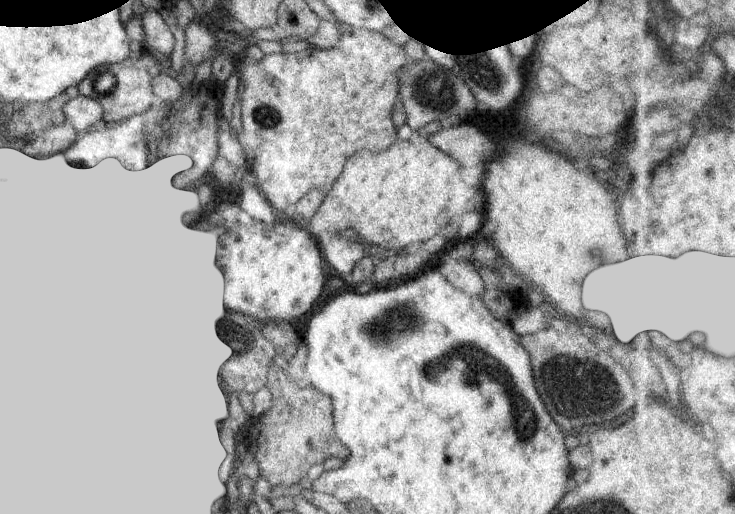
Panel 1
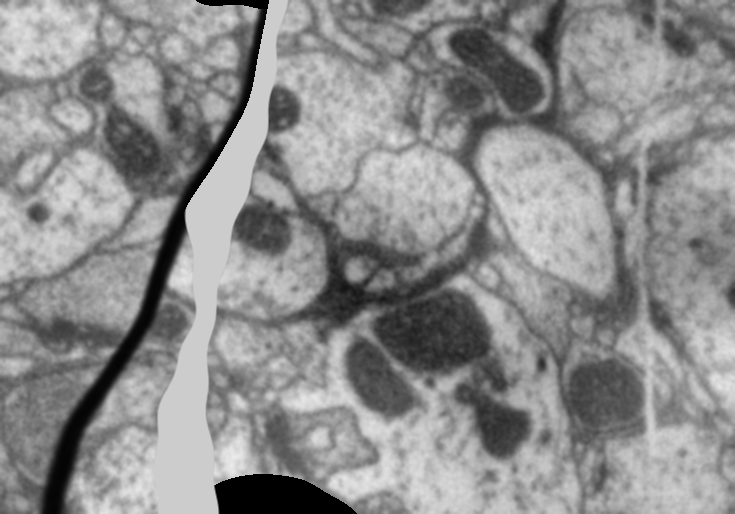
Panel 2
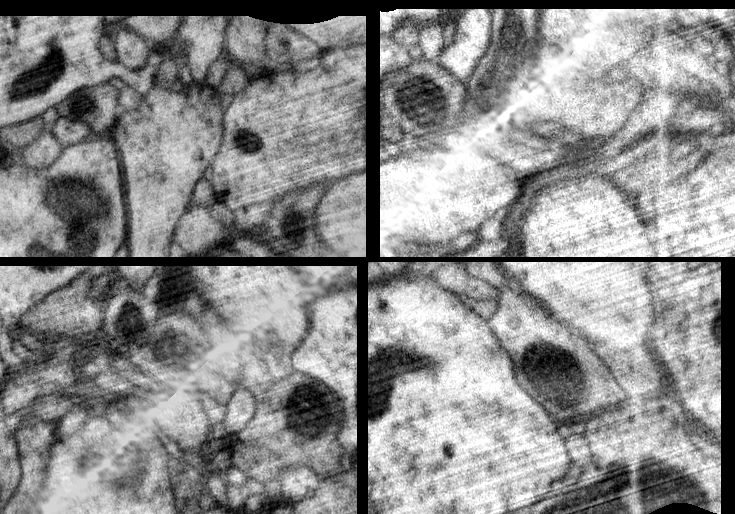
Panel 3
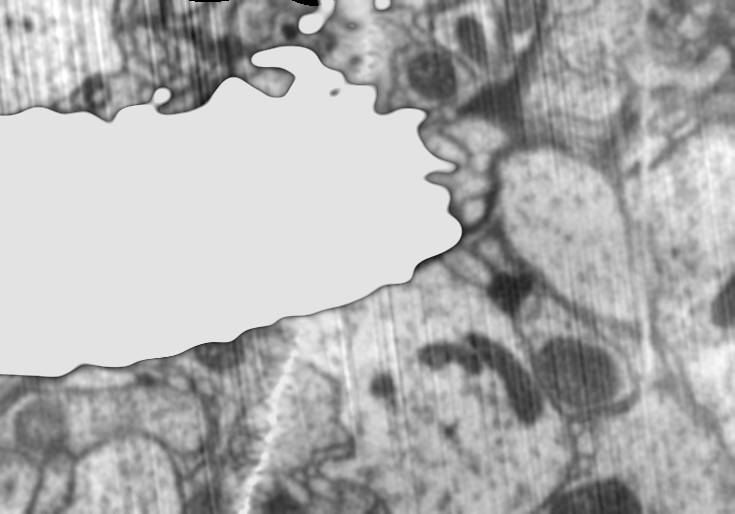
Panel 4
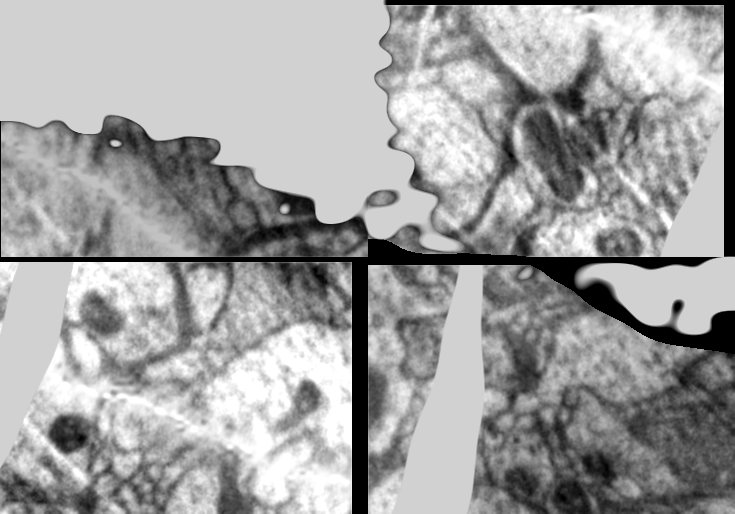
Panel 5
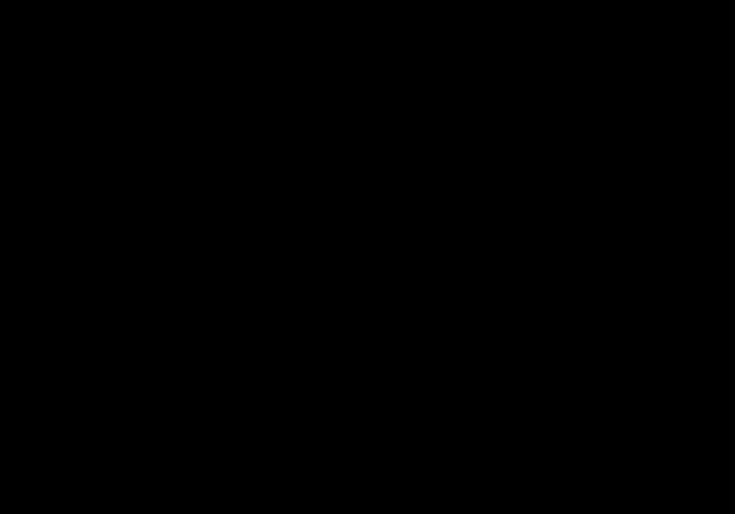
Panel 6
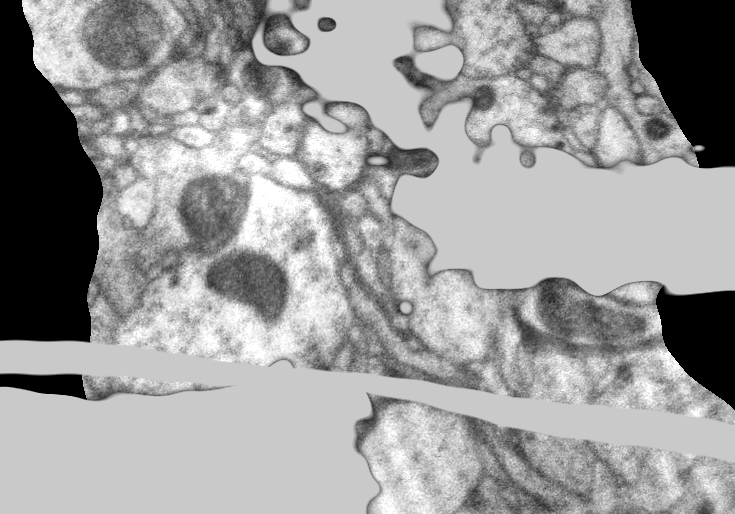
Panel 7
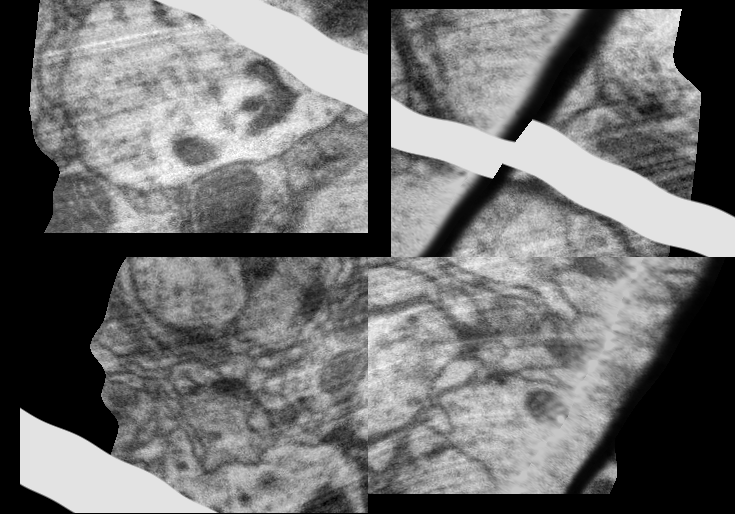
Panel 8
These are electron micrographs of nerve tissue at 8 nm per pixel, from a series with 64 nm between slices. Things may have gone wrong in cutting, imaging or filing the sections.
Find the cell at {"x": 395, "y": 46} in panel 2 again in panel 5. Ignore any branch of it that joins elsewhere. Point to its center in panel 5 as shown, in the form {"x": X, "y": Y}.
{"x": 623, "y": 204}

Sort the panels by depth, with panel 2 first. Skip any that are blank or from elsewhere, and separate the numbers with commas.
2, 5, 8, 1, 4, 3, 7

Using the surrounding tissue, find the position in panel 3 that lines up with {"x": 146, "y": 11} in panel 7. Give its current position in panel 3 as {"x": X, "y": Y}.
{"x": 82, "y": 448}

